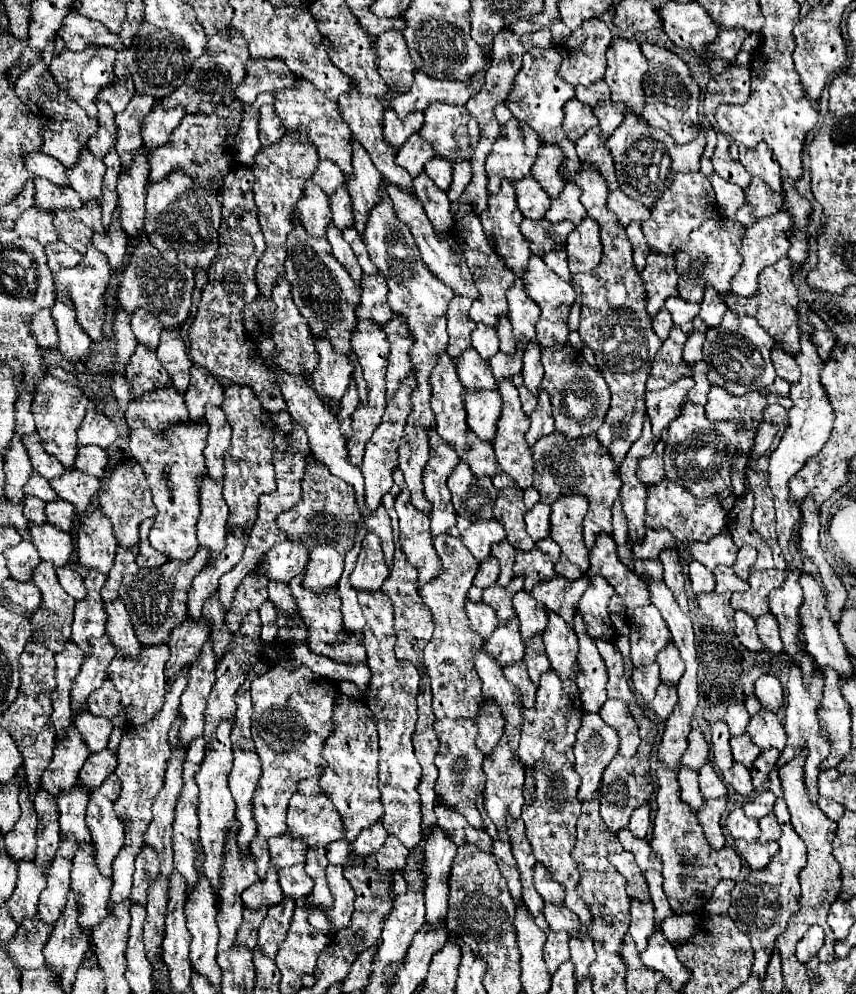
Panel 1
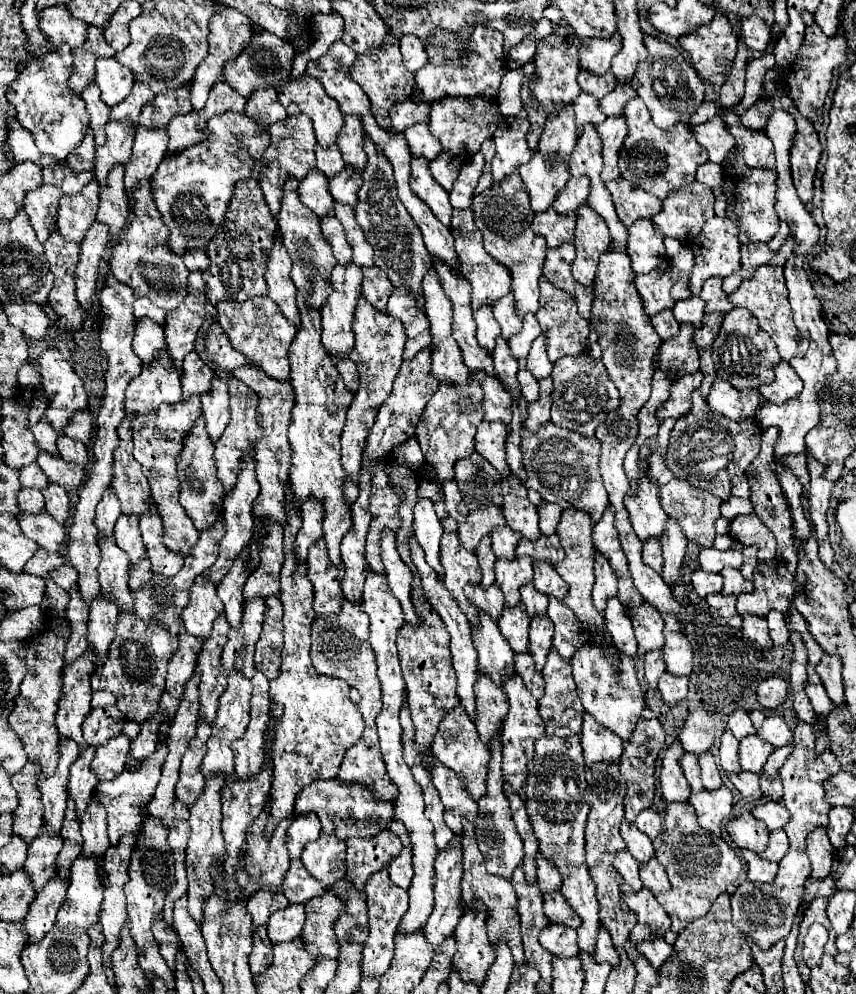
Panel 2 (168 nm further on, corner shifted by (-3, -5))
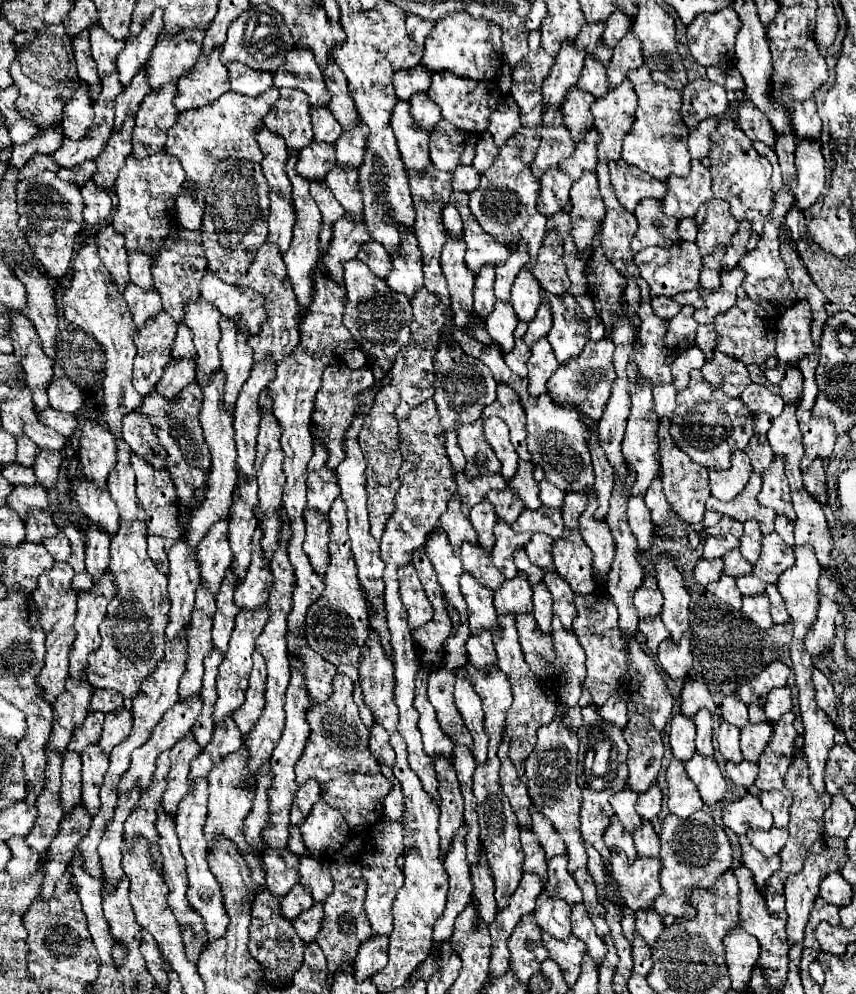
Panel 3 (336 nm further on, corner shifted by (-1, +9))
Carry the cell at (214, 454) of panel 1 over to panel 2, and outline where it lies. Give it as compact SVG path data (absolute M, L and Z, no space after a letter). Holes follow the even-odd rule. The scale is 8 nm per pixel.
M220 376L212 378L212 390L208 390L208 394L204 394L204 398L202 398L202 414L206 418L206 430L212 438L212 442L216 442L220 438L226 424L230 422L228 400L230 400L230 396L228 396L226 380L222 380Z

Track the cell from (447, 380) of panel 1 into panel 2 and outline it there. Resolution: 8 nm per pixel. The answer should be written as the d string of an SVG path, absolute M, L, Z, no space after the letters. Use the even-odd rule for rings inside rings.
M434 268L426 274L424 282L422 282L422 290L424 290L424 310L432 322L432 374L442 380L442 382L454 382L454 384L466 384L468 382L468 376L470 376L470 370L464 366L464 360L462 360L462 352L456 344L456 340L452 338L452 304L448 300L448 296L444 294L444 288L442 288L442 282L438 278L438 274L434 272Z

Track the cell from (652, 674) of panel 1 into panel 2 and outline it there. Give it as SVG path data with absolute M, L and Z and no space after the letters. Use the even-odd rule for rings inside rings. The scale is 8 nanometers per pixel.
M652 650L648 654L644 654L644 672L646 672L646 680L650 684L650 688L656 688L658 686L658 678L660 674L666 670L664 666L664 658L660 654L660 650Z

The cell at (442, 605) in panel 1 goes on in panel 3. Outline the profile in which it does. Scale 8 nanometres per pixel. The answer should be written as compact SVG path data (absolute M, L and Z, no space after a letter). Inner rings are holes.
M458 494L454 496L454 500L450 500L448 510L442 514L440 528L448 534L448 540L450 540L452 548L460 548L464 542L470 542L470 544L478 542L478 536L476 536L470 520L466 520L460 512Z

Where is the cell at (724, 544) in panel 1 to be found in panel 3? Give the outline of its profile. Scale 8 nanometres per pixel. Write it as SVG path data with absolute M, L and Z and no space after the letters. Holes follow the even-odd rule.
M708 536L704 540L704 558L722 558L728 550L732 548L738 548L740 542L732 536Z

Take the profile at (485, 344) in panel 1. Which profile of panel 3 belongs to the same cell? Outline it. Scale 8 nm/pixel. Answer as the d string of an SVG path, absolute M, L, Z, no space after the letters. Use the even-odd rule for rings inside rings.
M486 264L482 266L482 272L476 276L476 286L474 286L474 312L486 320L490 312L494 310L496 296L494 296L494 266Z

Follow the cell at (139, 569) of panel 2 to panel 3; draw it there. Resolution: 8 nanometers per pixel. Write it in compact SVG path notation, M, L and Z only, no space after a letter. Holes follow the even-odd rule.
M134 520L134 524L120 524L118 536L112 538L110 544L110 572L116 580L116 596L108 604L108 612L104 622L100 624L100 634L102 634L102 644L98 652L90 654L88 668L86 668L86 678L94 688L114 688L118 690L124 698L132 700L138 690L142 680L156 668L156 664L164 658L164 648L166 648L166 636L164 628L170 622L170 598L166 592L166 576L160 574L154 568L154 562L146 554L146 524L140 520Z

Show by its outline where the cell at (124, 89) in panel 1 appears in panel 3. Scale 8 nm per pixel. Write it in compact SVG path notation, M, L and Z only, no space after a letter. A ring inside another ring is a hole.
M100 26L90 30L90 50L98 64L98 74L102 78L116 72L116 58L122 46L124 46L124 40L114 40L106 32L102 32Z

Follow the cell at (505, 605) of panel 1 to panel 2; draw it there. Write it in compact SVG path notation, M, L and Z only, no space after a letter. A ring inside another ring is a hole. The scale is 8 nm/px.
M502 558L496 560L496 584L506 596L506 606L516 606L520 602L520 586L530 582L532 572L532 560L528 558L514 558L512 562L504 562Z

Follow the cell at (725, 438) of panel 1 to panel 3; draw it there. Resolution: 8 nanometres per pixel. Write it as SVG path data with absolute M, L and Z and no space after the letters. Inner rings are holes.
M700 370L692 372L690 384L678 394L678 406L672 416L670 436L696 464L708 470L730 468L734 450L744 450L754 436L754 416L740 398L730 398L722 390L710 386Z

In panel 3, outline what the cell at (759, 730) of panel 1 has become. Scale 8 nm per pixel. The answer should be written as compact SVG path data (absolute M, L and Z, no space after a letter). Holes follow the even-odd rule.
M774 688L774 692L770 692L766 704L764 704L764 712L768 722L780 720L786 712L792 710L792 698L790 698L790 688Z

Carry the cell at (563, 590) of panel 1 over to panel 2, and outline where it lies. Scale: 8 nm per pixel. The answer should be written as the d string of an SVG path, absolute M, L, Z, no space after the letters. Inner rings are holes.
M534 562L534 586L538 592L558 600L564 600L568 594L568 584L558 576L554 566L548 566L548 562Z

